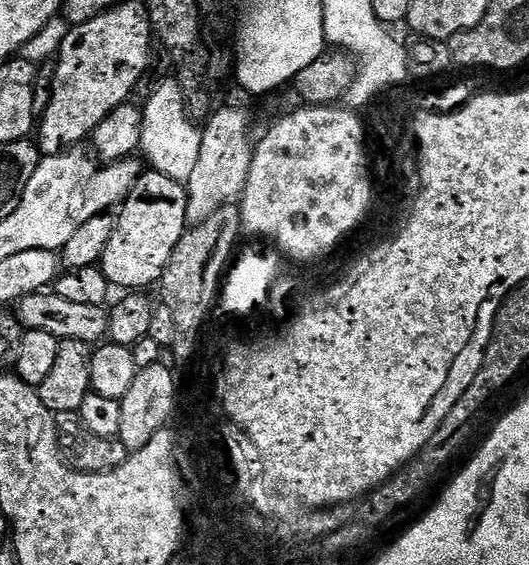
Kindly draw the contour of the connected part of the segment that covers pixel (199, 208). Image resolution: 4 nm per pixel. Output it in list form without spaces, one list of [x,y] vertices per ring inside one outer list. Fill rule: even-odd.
[[[220,109],[209,116],[203,126],[198,163],[186,182],[188,191],[188,225],[201,225],[214,211],[233,204],[243,194],[250,175],[254,136],[248,117],[240,109]]]

